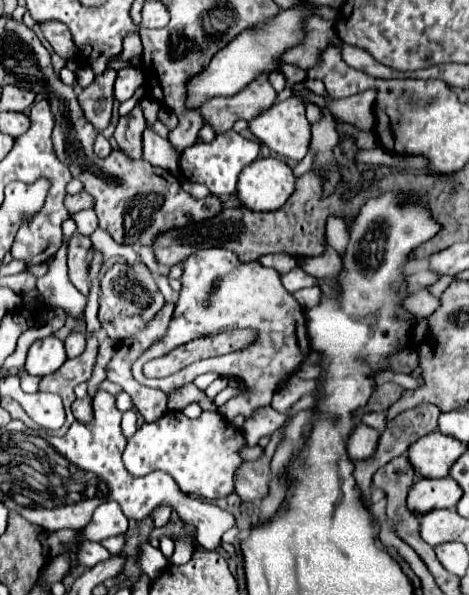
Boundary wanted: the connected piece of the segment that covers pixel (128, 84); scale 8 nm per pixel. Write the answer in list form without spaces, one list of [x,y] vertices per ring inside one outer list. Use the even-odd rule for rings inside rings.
[[[121,68],[117,72],[117,80],[115,80],[115,98],[119,102],[125,102],[133,96],[133,92],[145,82],[143,78],[143,72],[139,68]]]

